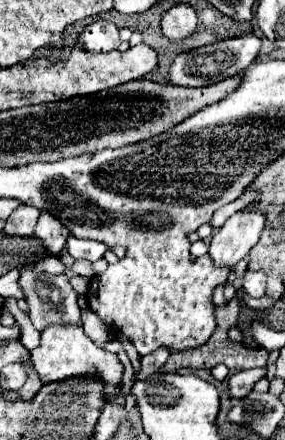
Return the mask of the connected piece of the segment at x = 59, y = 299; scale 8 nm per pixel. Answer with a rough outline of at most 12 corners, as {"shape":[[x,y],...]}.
{"shape":[[19,269],[37,331],[81,323],[69,277]]}

